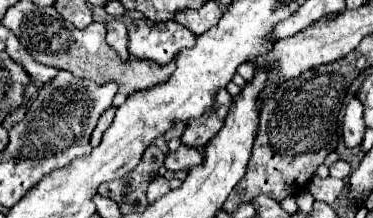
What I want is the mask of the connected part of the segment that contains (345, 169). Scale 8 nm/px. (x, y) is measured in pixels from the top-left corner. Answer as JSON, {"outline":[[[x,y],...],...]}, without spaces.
{"outline":[[[339,160],[333,166],[329,166],[329,174],[333,178],[347,178],[351,174],[351,164],[347,160]]]}

